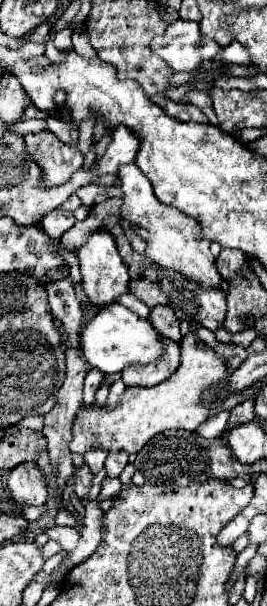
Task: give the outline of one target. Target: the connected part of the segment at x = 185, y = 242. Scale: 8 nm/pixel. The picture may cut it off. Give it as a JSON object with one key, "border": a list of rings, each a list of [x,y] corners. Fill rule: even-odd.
{"border":[[[125,164],[119,168],[119,180],[121,180],[121,190],[123,190],[123,206],[121,214],[123,218],[147,230],[147,250],[145,256],[151,258],[151,262],[163,266],[163,268],[173,268],[183,272],[187,278],[197,280],[203,288],[219,288],[221,276],[215,268],[215,262],[211,260],[211,252],[207,250],[207,240],[197,238],[195,240],[195,222],[187,214],[181,214],[173,206],[165,206],[157,200],[153,194],[153,186],[149,178],[139,170],[137,164]]]}

